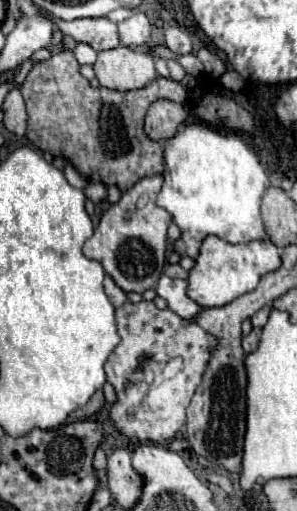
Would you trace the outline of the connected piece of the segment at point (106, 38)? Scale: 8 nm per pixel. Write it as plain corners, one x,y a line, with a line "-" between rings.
107,17
99,19
75,19
75,21
63,21
63,19
53,19
59,29
73,37
79,43
91,45
95,51
105,51
119,47
119,35
117,35
117,25
109,21

